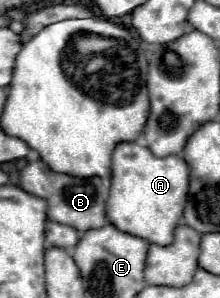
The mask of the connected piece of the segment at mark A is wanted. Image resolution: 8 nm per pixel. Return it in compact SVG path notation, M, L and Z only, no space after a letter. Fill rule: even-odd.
M136 142L118 144L112 154L112 186L106 204L108 220L122 232L140 236L150 244L168 246L182 218L188 196L188 176L188 164L182 156L156 158Z

